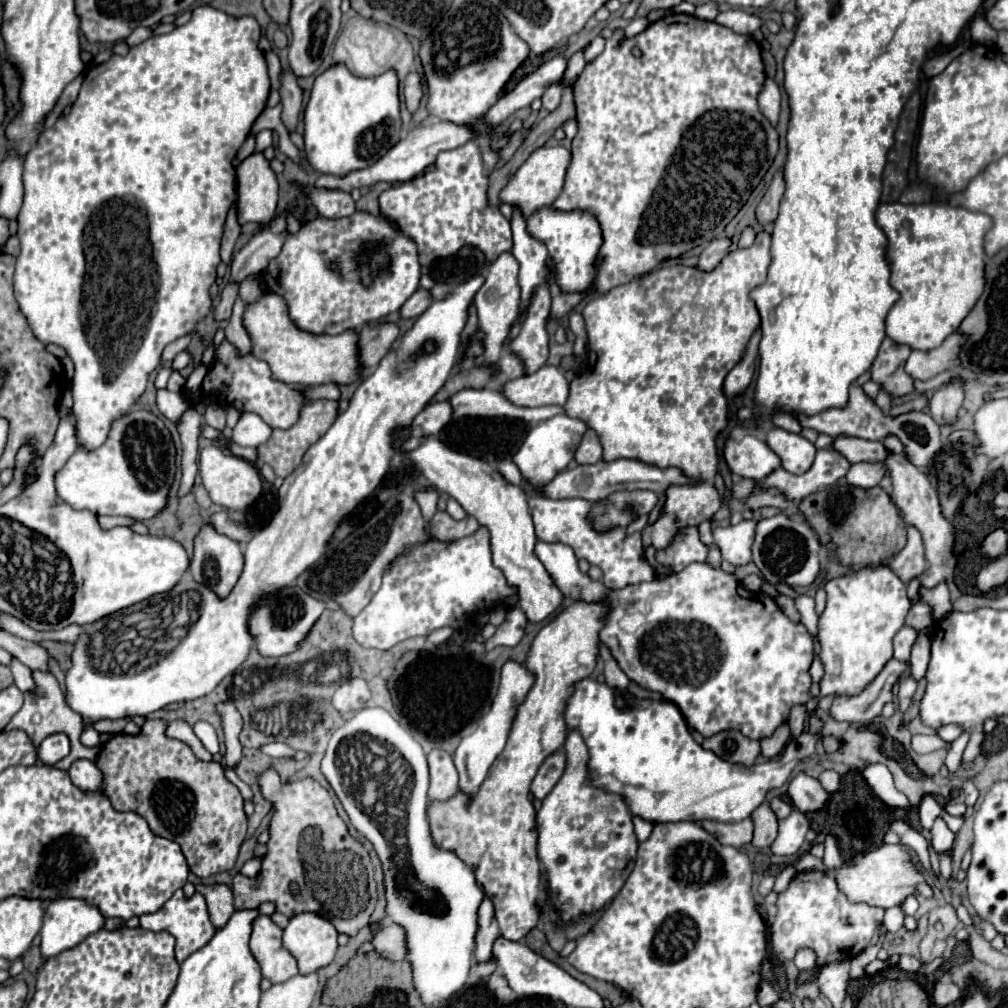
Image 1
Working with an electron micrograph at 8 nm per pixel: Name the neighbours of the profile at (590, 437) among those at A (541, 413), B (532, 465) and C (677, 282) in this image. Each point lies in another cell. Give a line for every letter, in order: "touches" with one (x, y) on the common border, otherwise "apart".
A: apart
B: touches (578, 445)
C: touches (598, 439)

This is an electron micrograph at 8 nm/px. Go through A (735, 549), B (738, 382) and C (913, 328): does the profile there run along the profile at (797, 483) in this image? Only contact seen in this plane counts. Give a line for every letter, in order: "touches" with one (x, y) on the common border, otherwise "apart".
A: apart
B: apart
C: apart

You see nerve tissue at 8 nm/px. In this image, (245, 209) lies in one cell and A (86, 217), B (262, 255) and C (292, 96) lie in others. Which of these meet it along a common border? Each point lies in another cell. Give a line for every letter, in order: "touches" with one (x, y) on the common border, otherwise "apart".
A: touches (236, 194)
B: touches (271, 222)
C: apart

